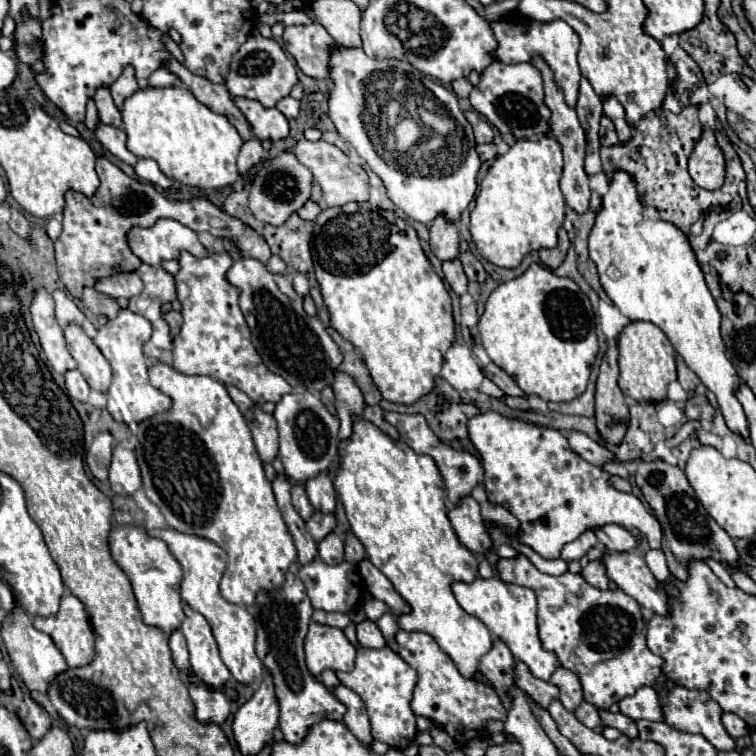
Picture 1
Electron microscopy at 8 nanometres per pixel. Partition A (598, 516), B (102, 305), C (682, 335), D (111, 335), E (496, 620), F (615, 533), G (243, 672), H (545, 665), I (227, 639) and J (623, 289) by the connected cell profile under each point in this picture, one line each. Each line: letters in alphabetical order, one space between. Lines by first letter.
A
B
C J
D
E H
F
G I

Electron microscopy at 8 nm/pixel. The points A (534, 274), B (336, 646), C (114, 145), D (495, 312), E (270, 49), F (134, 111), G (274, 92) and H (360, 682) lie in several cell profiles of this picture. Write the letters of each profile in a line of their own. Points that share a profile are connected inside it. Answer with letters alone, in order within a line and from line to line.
A D
B
C
E G
F
H

